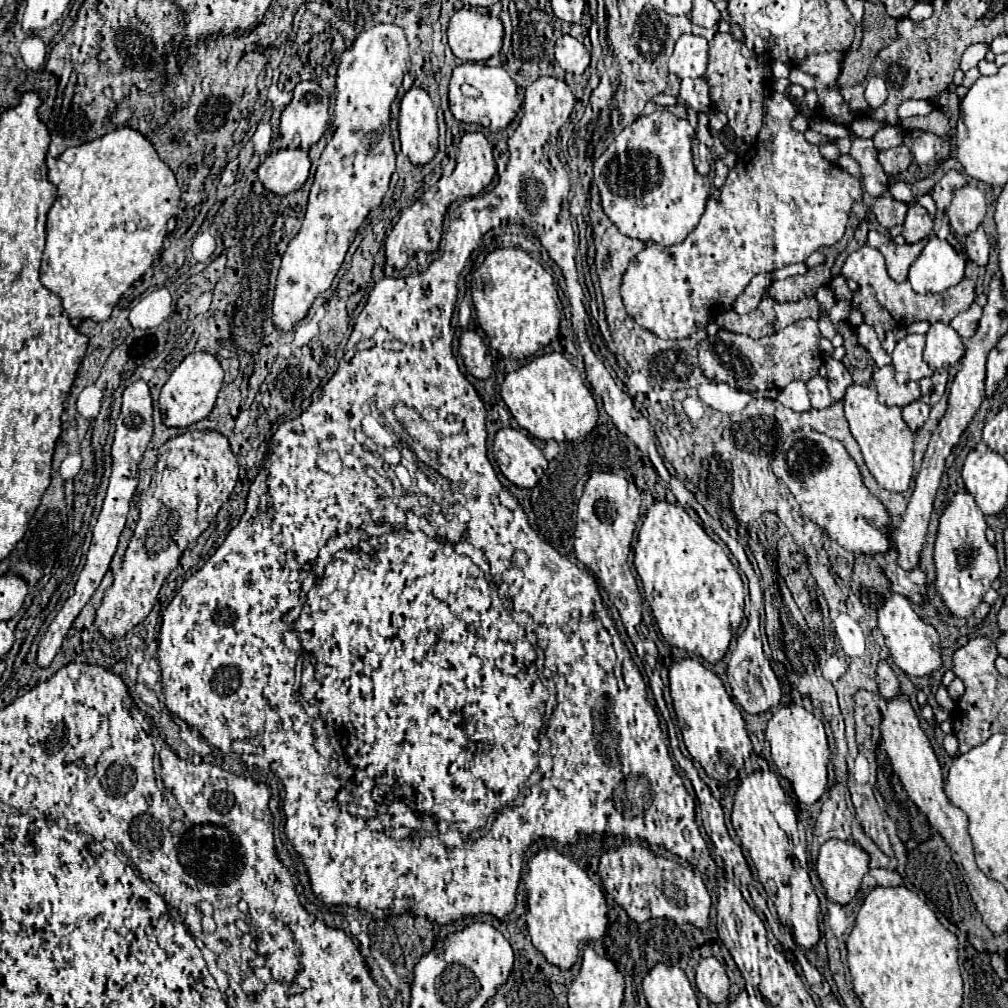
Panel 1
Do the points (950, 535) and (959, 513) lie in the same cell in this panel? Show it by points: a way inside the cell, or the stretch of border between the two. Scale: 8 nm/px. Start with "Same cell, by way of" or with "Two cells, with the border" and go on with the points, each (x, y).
Same cell, by way of (952, 524)

